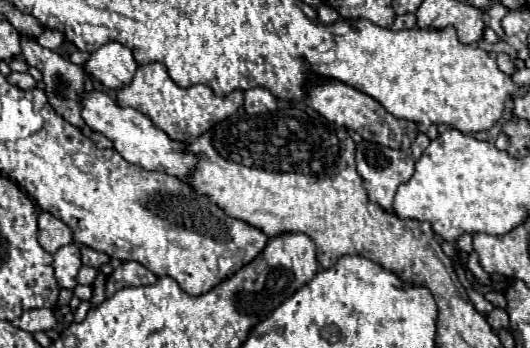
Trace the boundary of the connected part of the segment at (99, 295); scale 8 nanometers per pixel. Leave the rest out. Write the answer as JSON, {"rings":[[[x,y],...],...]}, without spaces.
{"rings":[[[98,273],[96,281],[94,281],[94,295],[92,295],[92,307],[94,305],[100,305],[104,299],[106,299],[106,275],[104,273]]]}

